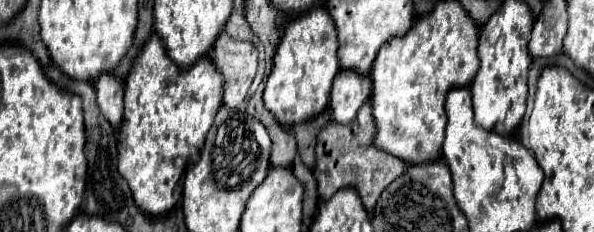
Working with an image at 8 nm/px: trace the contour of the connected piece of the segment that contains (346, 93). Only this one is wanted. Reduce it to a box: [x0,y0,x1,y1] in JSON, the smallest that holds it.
[330,69,372,123]

